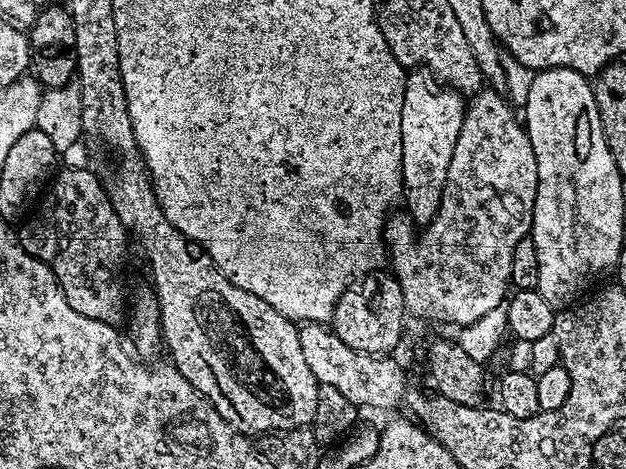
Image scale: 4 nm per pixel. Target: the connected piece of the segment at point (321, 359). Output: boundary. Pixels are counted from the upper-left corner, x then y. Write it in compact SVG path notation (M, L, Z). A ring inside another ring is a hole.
M302 323L299 328L299 342L303 346L303 355L307 358L307 366L311 366L311 374L315 374L318 385L335 386L346 398L357 405L358 409L393 408L405 396L409 388L409 380L401 369L401 364L392 355L368 356L359 350L351 350L347 342L343 342L332 327L324 324Z

